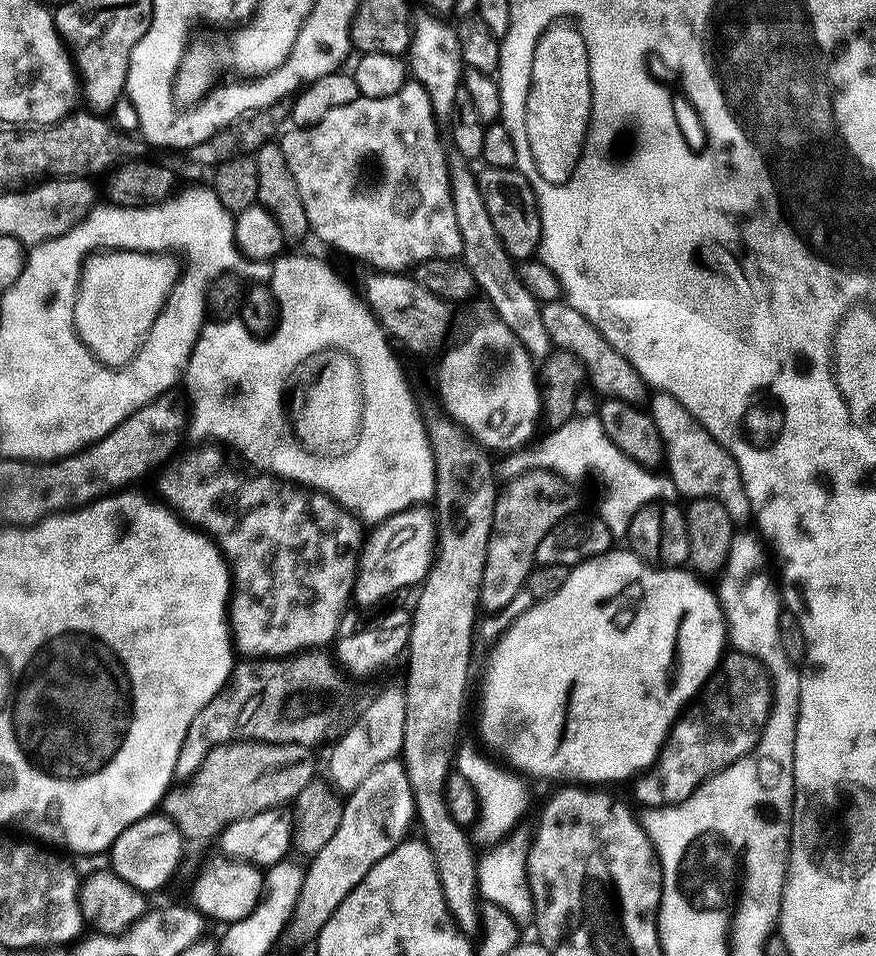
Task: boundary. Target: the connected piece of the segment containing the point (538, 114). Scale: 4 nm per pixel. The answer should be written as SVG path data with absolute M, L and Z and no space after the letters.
M546 30L542 36L532 40L532 60L528 60L528 84L524 84L524 104L520 104L520 128L524 128L524 144L528 144L528 156L532 156L532 172L536 172L536 180L540 184L556 186L562 184L562 180L569 182L572 170L578 166L578 161L582 159L580 152L586 148L586 137L588 134L588 118L592 111L592 100L596 98L595 74L588 72L586 68L586 42L580 42L580 36L568 30Z

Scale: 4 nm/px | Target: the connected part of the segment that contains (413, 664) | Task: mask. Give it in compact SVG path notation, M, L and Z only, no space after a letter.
M424 408L422 415L424 417L424 430L428 434L428 444L432 447L432 457L434 458L434 466L436 467L436 495L434 497L435 509L439 512L442 519L442 537L438 546L438 553L436 559L433 559L432 568L428 575L424 577L422 583L419 585L420 597L416 600L416 609L411 609L410 615L412 617L412 629L408 635L408 646L406 649L407 655L410 656L408 664L408 684L404 691L406 698L406 730L402 734L402 750L400 756L408 781L410 782L410 790L412 791L412 802L414 805L414 816L418 821L418 828L422 833L422 839L428 845L430 854L434 854L434 862L438 866L438 878L442 882L442 892L446 898L448 909L452 917L456 919L456 925L460 931L465 934L472 934L477 931L479 927L479 913L478 913L478 885L476 883L476 865L478 863L478 852L475 852L473 841L470 839L469 833L465 831L462 825L455 820L450 814L450 810L446 806L444 798L444 782L448 777L449 772L454 768L454 753L457 751L458 743L456 744L456 735L460 732L460 723L464 720L464 695L468 692L468 667L472 664L472 631L476 628L476 608L480 604L480 587L482 586L482 578L484 577L484 567L486 566L486 554L488 553L488 543L490 542L490 530L492 529L492 519L494 518L494 506L496 505L496 497L498 495L498 476L494 471L494 460L490 455L489 449L485 448L471 432L468 432L463 425L459 424L457 420L452 419L451 416L445 414L443 411L437 410L435 412L432 408Z

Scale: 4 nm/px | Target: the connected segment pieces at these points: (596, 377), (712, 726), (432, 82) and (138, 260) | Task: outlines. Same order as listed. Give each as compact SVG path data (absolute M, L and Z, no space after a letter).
M567 302L545 304L541 307L540 313L542 322L546 322L546 334L550 334L553 345L559 351L569 352L579 360L581 368L586 373L587 383L601 397L637 406L645 403L646 385L638 370L634 370L631 362L622 354L618 354L618 350L614 350L614 346L606 342L603 334L585 316L578 314L578 310L574 310L574 306L570 306Z
M735 650L725 651L720 657L720 665L712 671L712 676L704 683L699 696L677 716L655 763L631 781L633 798L644 808L661 808L663 804L677 804L690 798L690 794L698 791L704 781L745 756L759 742L771 709L772 682L762 662L758 662L750 654Z
M421 10L410 20L410 72L415 83L426 90L430 98L432 115L437 121L447 121L456 108L456 102L462 92L462 63L460 64L460 51L462 45L456 37L456 29L450 23L443 24L439 15L428 10Z
M108 250L103 254L92 254L85 259L83 268L80 269L80 287L76 290L76 305L74 306L74 322L76 323L76 332L80 335L80 340L91 350L92 355L100 361L106 368L123 368L136 357L136 352L143 346L145 338L148 336L149 330L154 326L154 322L158 318L158 314L162 310L162 306L168 300L168 296L172 293L172 288L182 275L182 268L176 265L176 260L172 254L165 254L163 251L156 252L135 252L135 251L117 251Z

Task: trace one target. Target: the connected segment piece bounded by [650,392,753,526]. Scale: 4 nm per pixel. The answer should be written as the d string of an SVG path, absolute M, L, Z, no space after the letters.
M656 392L653 397L650 415L664 443L666 472L677 493L687 498L711 496L726 506L726 514L730 514L733 525L747 525L744 523L753 519L752 507L732 455L692 417L678 398L665 392Z

